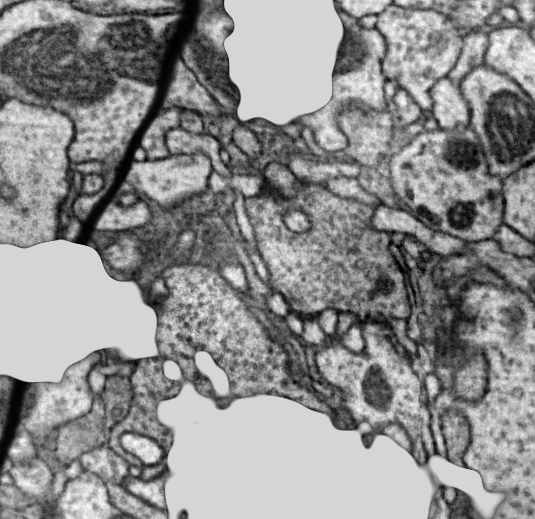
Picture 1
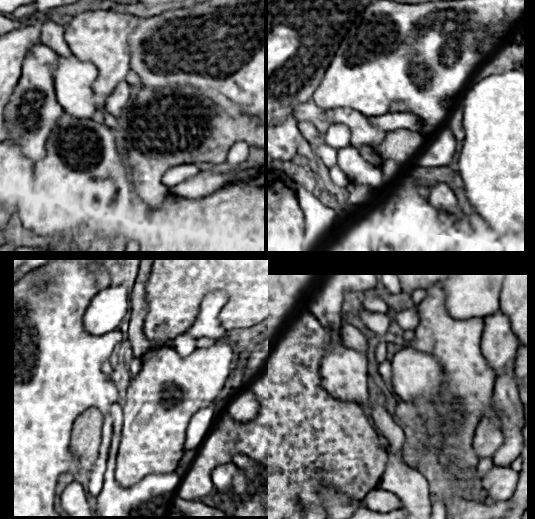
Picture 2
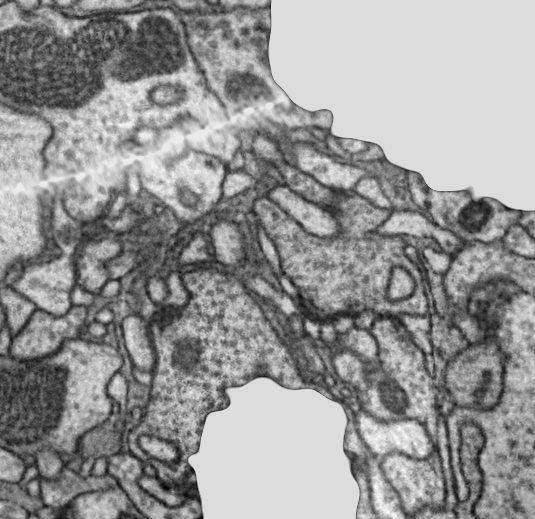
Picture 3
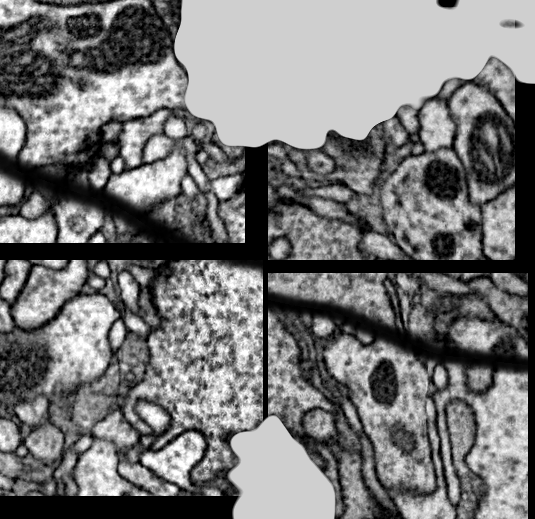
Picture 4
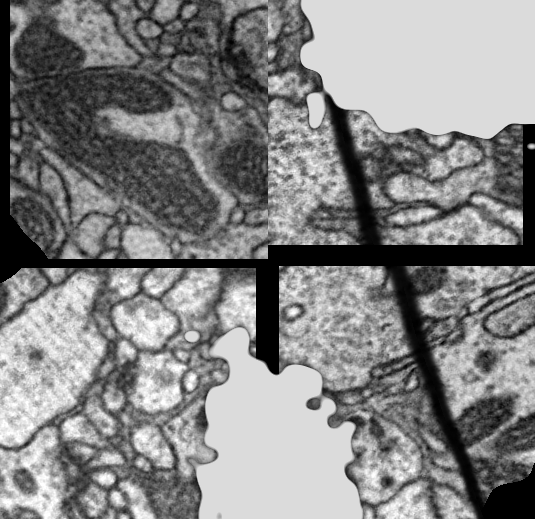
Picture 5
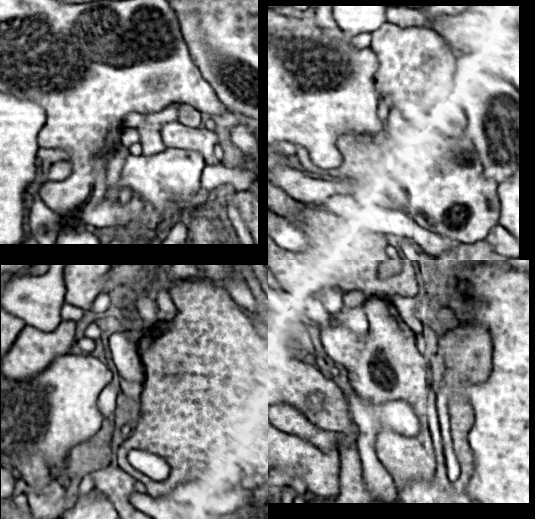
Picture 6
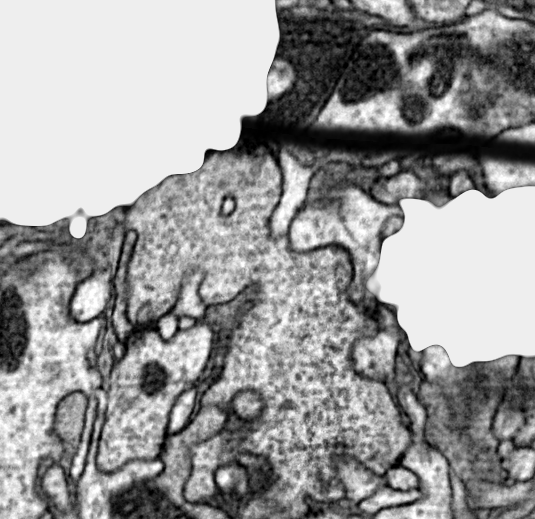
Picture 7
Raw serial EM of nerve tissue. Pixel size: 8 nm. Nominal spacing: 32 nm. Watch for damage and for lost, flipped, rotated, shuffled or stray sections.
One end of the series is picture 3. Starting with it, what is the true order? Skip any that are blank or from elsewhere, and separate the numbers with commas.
3, 6, 1, 4, 5, 7, 2

